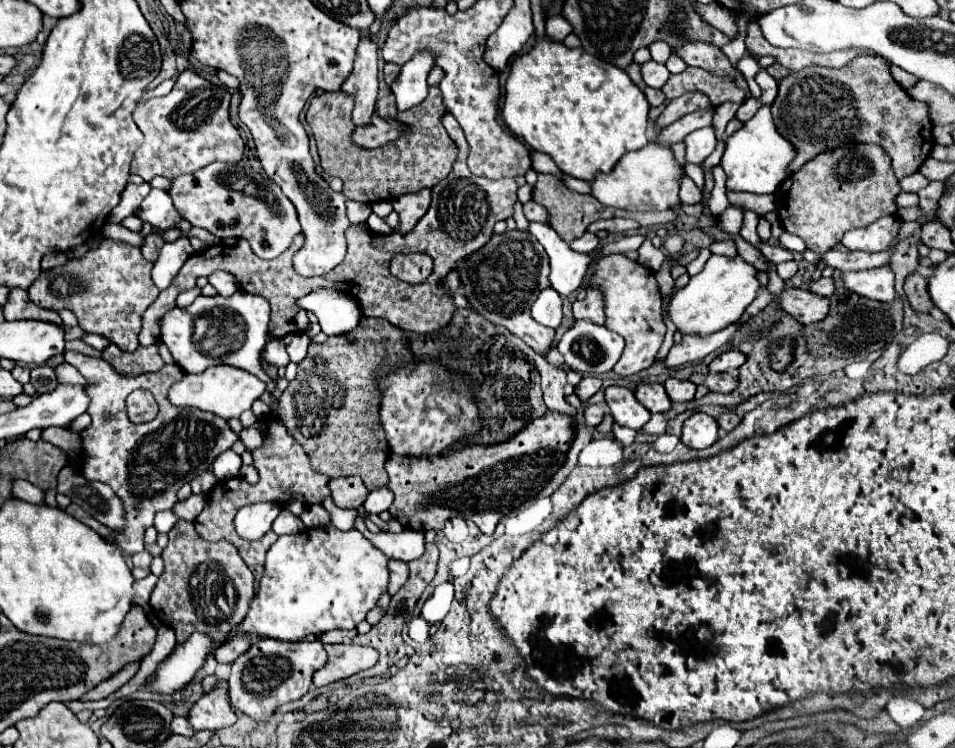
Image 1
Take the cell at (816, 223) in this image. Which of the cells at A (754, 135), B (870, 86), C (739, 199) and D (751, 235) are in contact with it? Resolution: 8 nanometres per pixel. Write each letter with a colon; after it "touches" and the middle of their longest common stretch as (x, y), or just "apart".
A: touches (780, 184)
B: touches (884, 151)
C: touches (774, 202)
D: apart

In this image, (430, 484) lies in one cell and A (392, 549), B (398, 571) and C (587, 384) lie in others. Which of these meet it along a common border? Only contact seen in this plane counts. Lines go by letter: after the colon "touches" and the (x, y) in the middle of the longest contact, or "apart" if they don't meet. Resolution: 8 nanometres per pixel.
A: touches (415, 530)
B: apart
C: apart

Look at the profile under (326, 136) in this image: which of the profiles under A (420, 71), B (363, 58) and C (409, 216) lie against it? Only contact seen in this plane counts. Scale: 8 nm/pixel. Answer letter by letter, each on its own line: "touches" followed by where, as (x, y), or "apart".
A: touches (411, 107)
B: touches (353, 104)
C: touches (410, 192)

